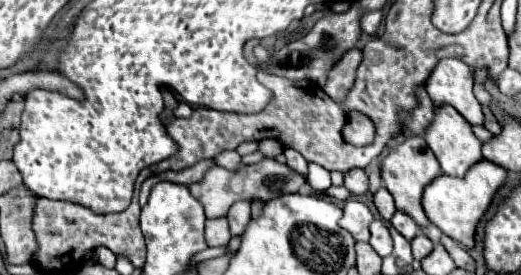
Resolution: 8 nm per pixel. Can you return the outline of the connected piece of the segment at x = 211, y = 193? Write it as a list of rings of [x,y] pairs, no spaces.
[[[264,159],[264,161],[254,163],[254,165],[244,165],[236,173],[228,173],[224,167],[212,167],[200,183],[188,185],[188,189],[190,189],[192,197],[202,203],[206,217],[214,219],[214,217],[226,217],[228,209],[236,201],[244,201],[244,199],[270,201],[270,199],[276,199],[280,195],[298,193],[298,191],[306,189],[306,185],[308,185],[306,175],[300,175],[298,171],[290,169],[286,163],[278,163],[276,159]]]

